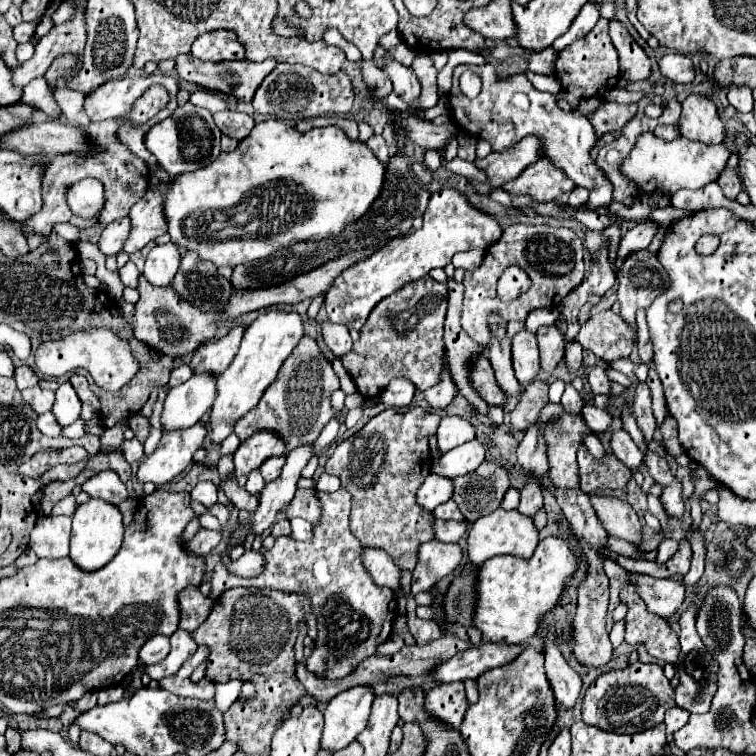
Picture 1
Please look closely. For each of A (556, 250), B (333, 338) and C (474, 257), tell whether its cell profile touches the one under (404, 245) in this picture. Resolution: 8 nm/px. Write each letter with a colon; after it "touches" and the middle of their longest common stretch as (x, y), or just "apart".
A: touches (496, 241)
B: touches (338, 323)
C: touches (467, 250)

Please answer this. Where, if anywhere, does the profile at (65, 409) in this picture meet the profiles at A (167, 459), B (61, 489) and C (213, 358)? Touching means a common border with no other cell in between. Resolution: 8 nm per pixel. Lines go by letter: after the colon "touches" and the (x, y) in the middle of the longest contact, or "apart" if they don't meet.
A: apart
B: apart
C: apart

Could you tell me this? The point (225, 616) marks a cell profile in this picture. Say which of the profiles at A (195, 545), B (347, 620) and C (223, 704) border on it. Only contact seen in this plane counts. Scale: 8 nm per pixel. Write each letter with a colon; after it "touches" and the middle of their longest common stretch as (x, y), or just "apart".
A: apart
B: touches (279, 591)
C: touches (229, 679)

